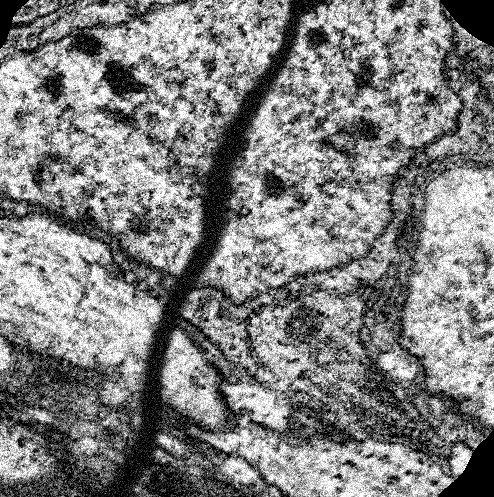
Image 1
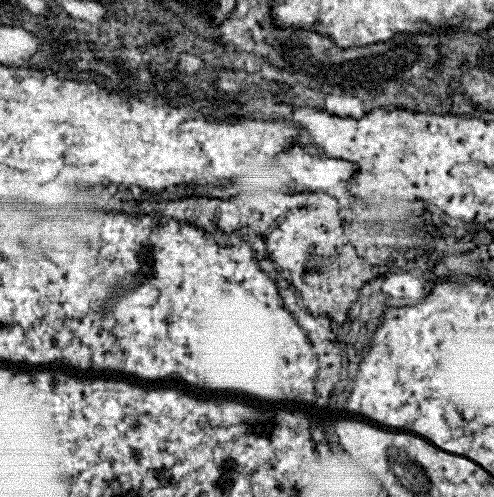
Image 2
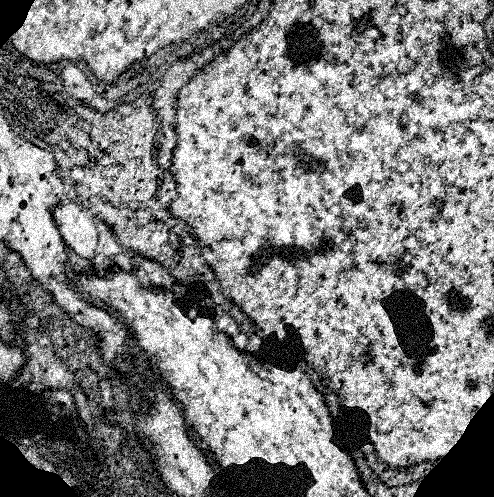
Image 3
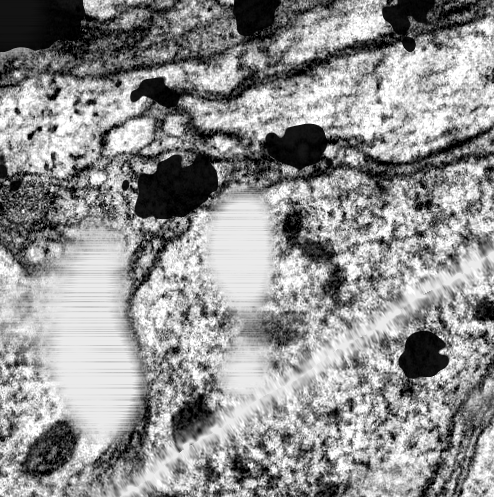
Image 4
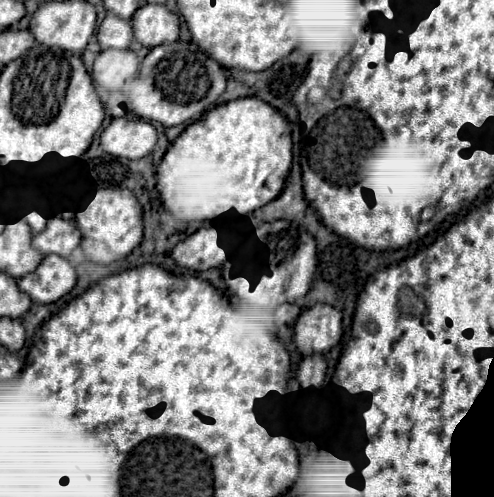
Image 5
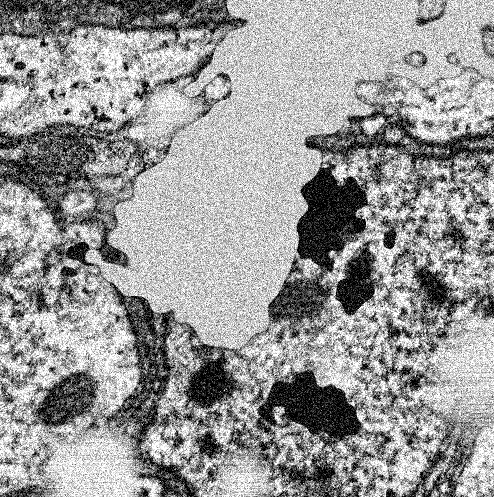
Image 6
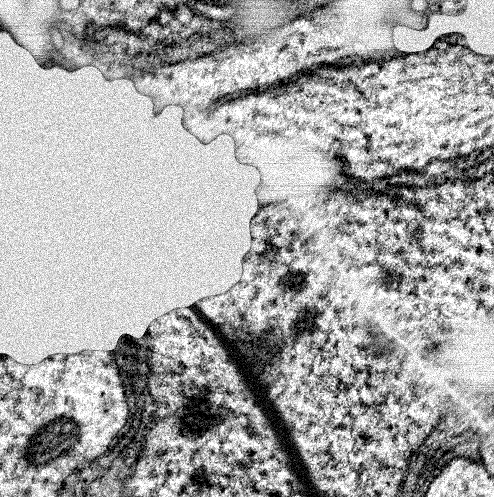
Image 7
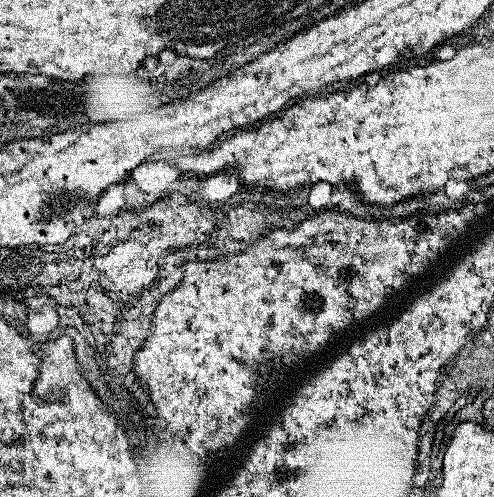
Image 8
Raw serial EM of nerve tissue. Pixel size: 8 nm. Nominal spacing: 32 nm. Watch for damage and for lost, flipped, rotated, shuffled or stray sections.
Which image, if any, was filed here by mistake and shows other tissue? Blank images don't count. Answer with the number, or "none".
5

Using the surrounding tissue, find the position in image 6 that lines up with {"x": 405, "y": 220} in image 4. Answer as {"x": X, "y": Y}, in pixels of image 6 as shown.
{"x": 438, "y": 203}

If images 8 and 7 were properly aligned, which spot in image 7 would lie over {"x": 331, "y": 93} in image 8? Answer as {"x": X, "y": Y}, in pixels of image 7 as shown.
{"x": 345, "y": 66}

